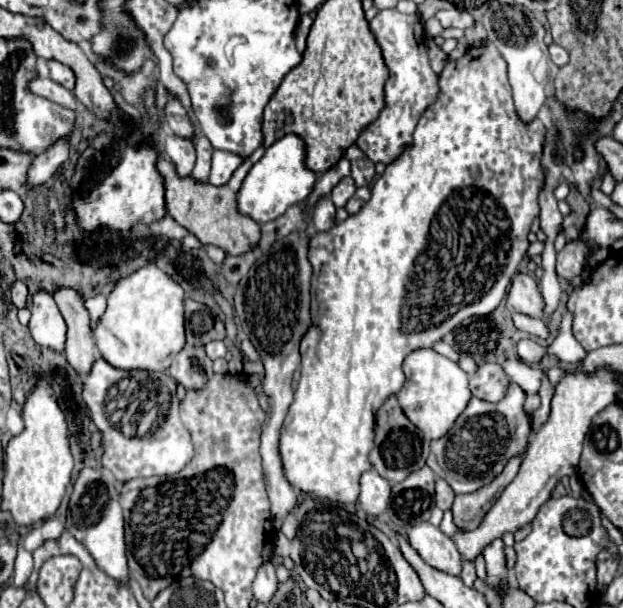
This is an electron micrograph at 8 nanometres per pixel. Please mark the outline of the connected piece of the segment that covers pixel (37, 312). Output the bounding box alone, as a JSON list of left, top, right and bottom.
[28,289,66,351]

